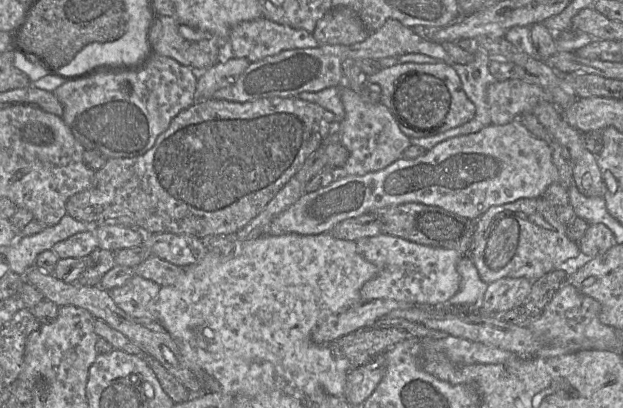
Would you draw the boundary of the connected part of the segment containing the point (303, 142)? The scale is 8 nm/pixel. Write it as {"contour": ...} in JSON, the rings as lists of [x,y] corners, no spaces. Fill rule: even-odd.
{"contour":[[[295,96],[268,97],[247,102],[234,102],[214,98],[196,100],[172,119],[167,130],[158,136],[154,146],[143,155],[132,158],[107,159],[104,166],[95,171],[93,185],[87,190],[74,194],[67,200],[66,214],[88,225],[102,225],[107,219],[129,217],[145,234],[187,234],[200,239],[209,236],[229,235],[242,229],[265,208],[271,199],[294,177],[307,158],[324,144],[335,129],[335,126],[335,116],[331,111],[316,103],[298,99]]]}

